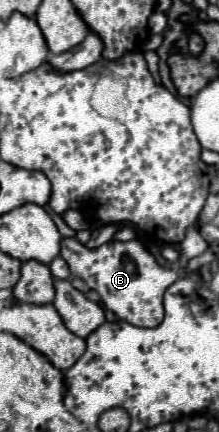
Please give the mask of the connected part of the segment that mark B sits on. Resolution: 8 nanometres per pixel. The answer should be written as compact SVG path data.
M77 238L61 240L61 258L69 264L71 274L85 280L91 290L101 296L101 302L117 318L135 326L155 328L163 320L163 292L179 278L173 268L157 264L155 256L139 240L119 242L111 240L99 248L89 250Z

